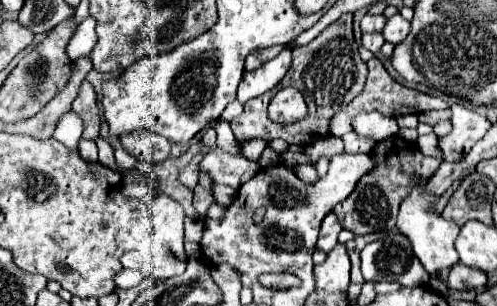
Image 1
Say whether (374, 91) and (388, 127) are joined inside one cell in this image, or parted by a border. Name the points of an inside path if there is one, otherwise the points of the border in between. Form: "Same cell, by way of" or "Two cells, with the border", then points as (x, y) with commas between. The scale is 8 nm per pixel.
Two cells, with the border (354, 131), (353, 119), (357, 117), (358, 114), (372, 113), (378, 111), (379, 113), (381, 113), (381, 115), (385, 115), (385, 117), (395, 118)

